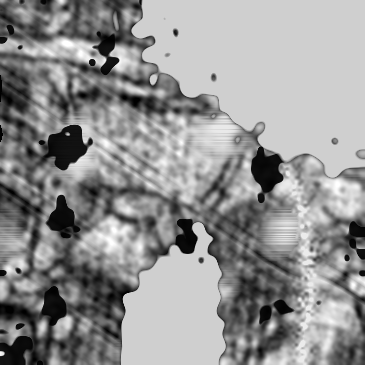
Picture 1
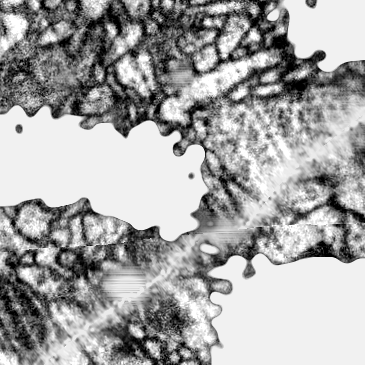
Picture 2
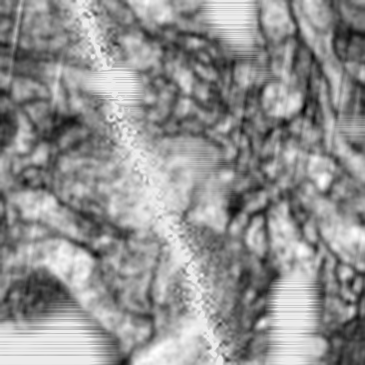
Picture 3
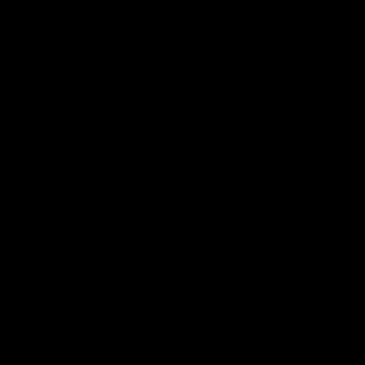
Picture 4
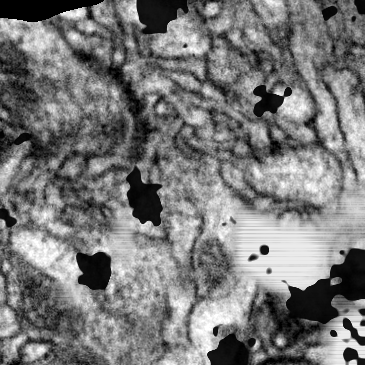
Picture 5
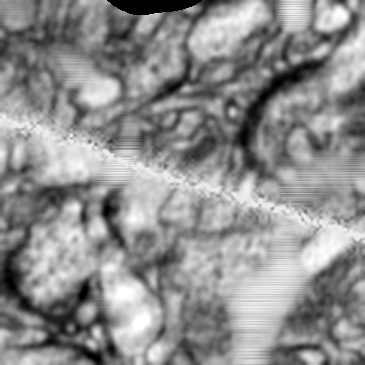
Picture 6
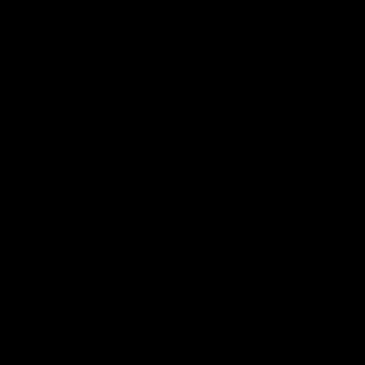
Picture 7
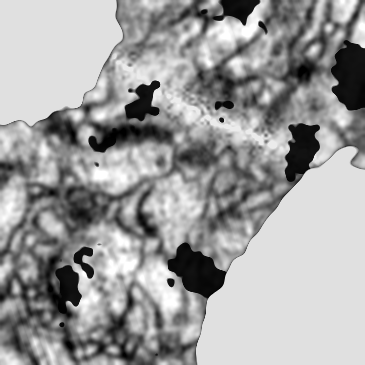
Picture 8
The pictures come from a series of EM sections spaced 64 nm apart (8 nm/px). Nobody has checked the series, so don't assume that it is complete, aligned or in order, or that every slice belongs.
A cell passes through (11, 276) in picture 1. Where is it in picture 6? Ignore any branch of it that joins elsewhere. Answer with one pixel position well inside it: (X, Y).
(361, 299)

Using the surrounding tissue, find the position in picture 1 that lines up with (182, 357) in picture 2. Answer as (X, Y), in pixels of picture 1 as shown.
(230, 351)

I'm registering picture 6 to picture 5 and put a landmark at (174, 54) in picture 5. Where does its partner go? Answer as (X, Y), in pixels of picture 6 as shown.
(222, 56)

